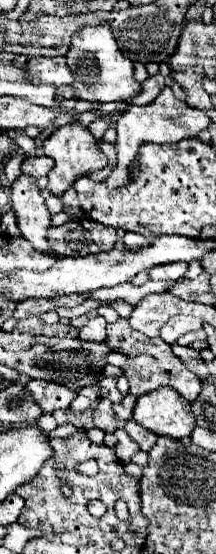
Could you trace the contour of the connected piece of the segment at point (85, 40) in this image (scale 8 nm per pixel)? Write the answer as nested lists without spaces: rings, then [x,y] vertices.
[[[109,24],[99,26],[85,26],[73,36],[73,44],[67,52],[67,66],[75,72],[75,92],[79,92],[79,100],[89,100],[95,104],[105,102],[129,102],[139,94],[141,84],[133,76],[133,62],[119,52],[113,32]]]

